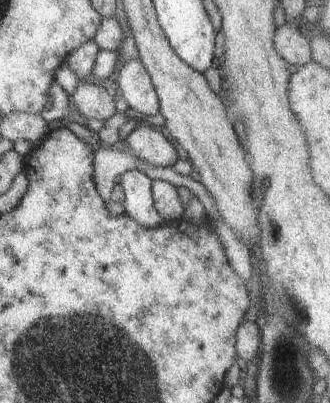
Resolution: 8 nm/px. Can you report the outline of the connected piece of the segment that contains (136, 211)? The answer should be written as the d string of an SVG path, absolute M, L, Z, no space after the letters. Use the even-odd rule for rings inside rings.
M133 169L121 175L120 183L124 190L124 213L147 230L166 223L155 208L151 182L143 171Z

